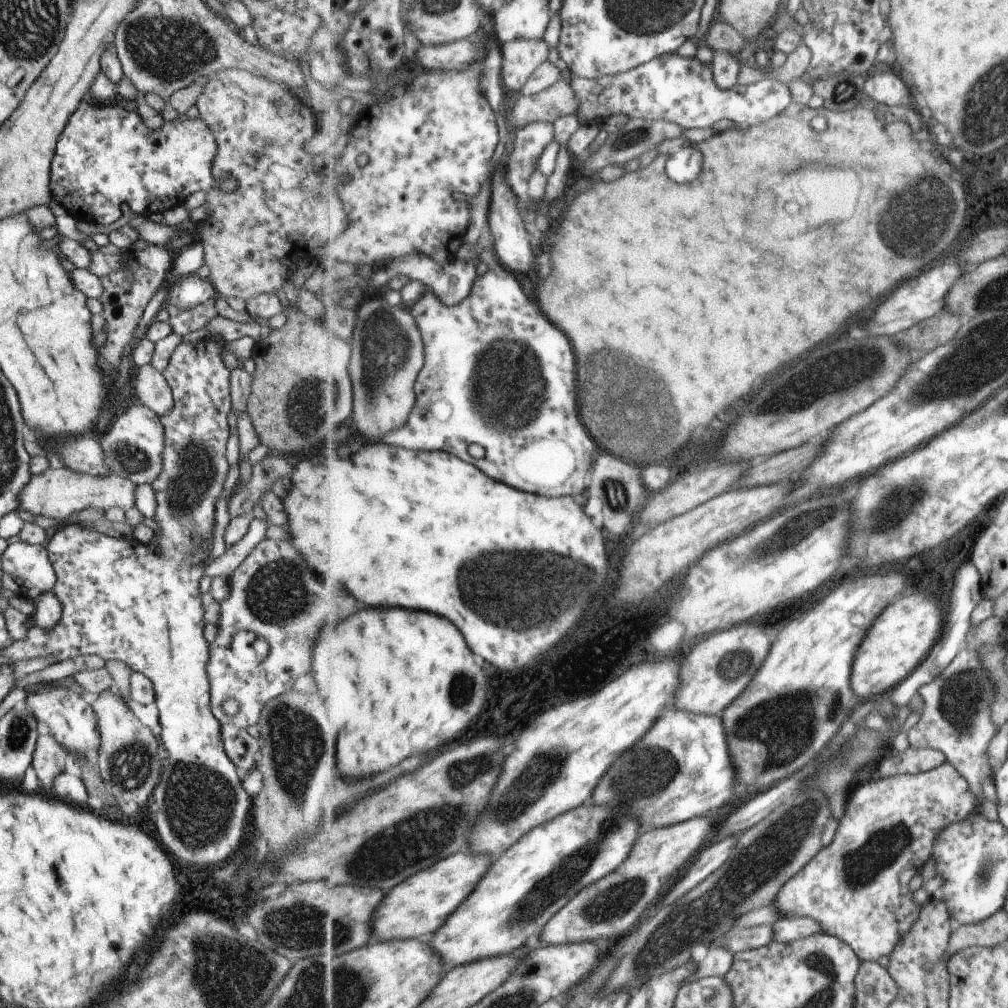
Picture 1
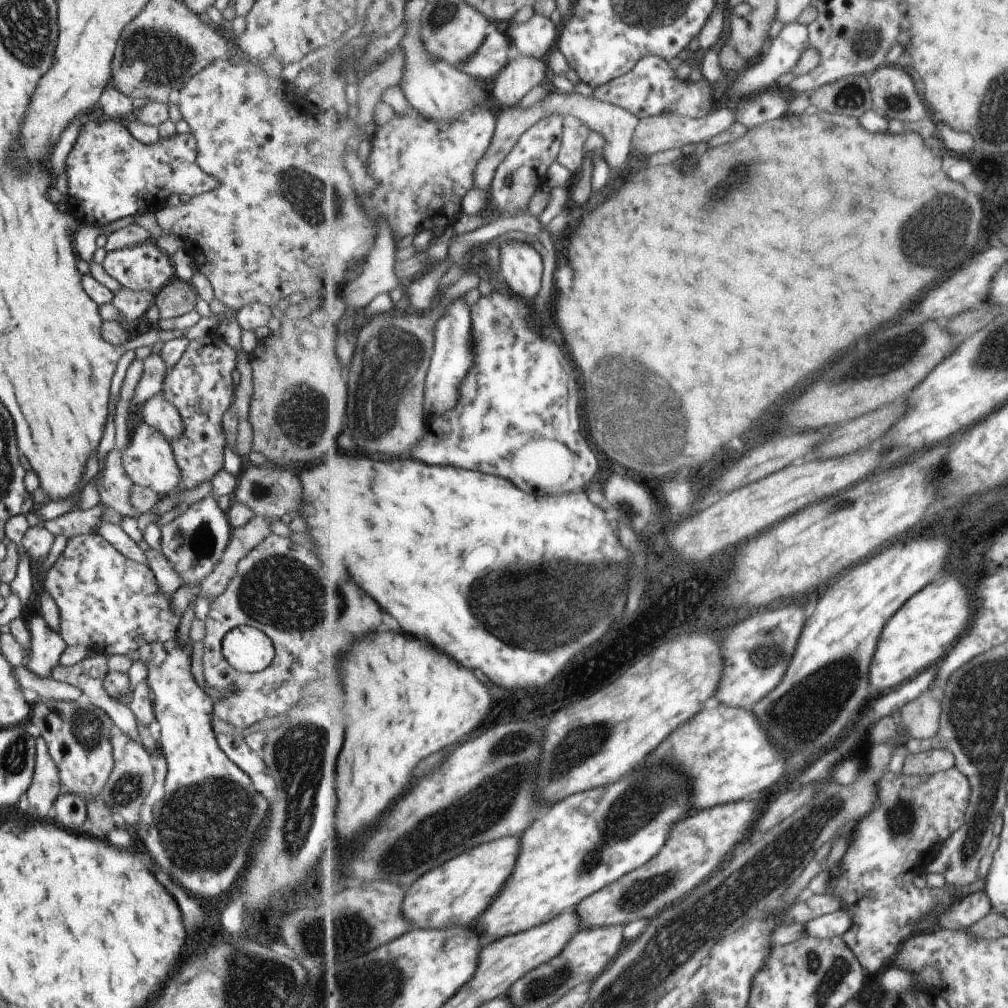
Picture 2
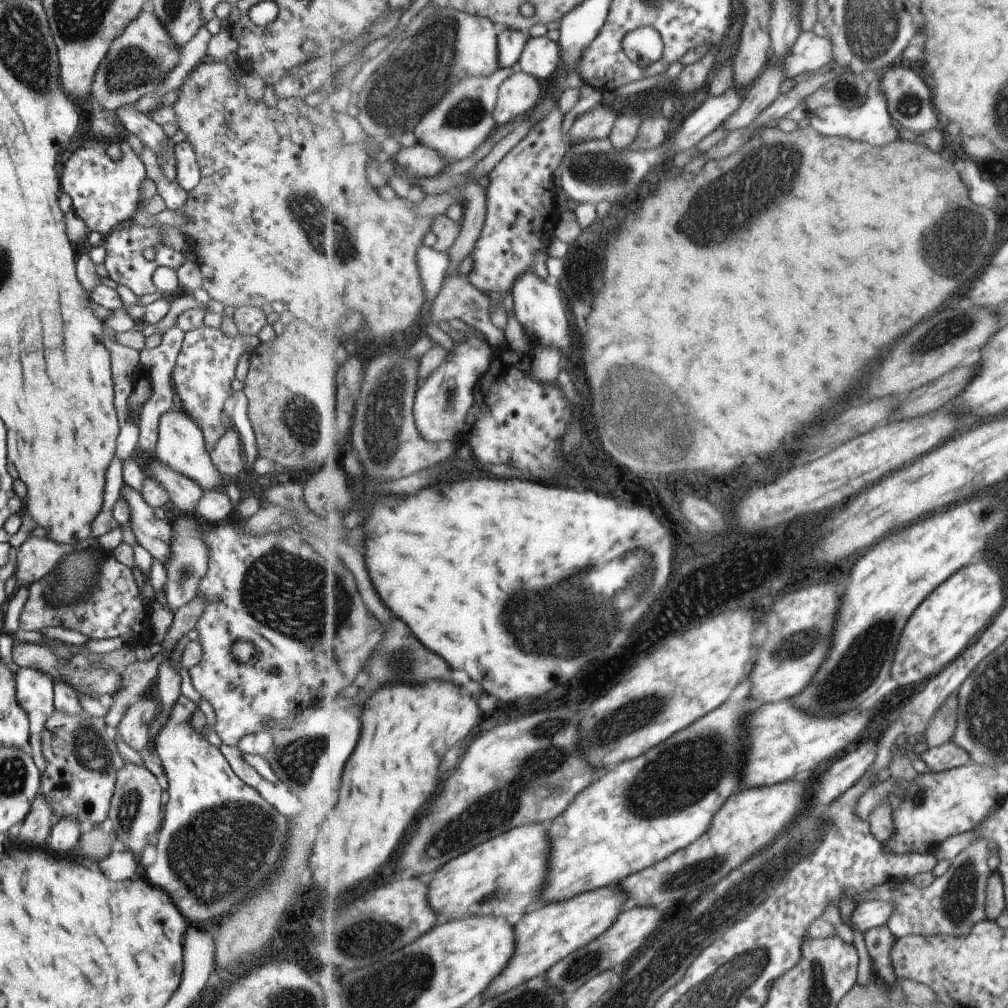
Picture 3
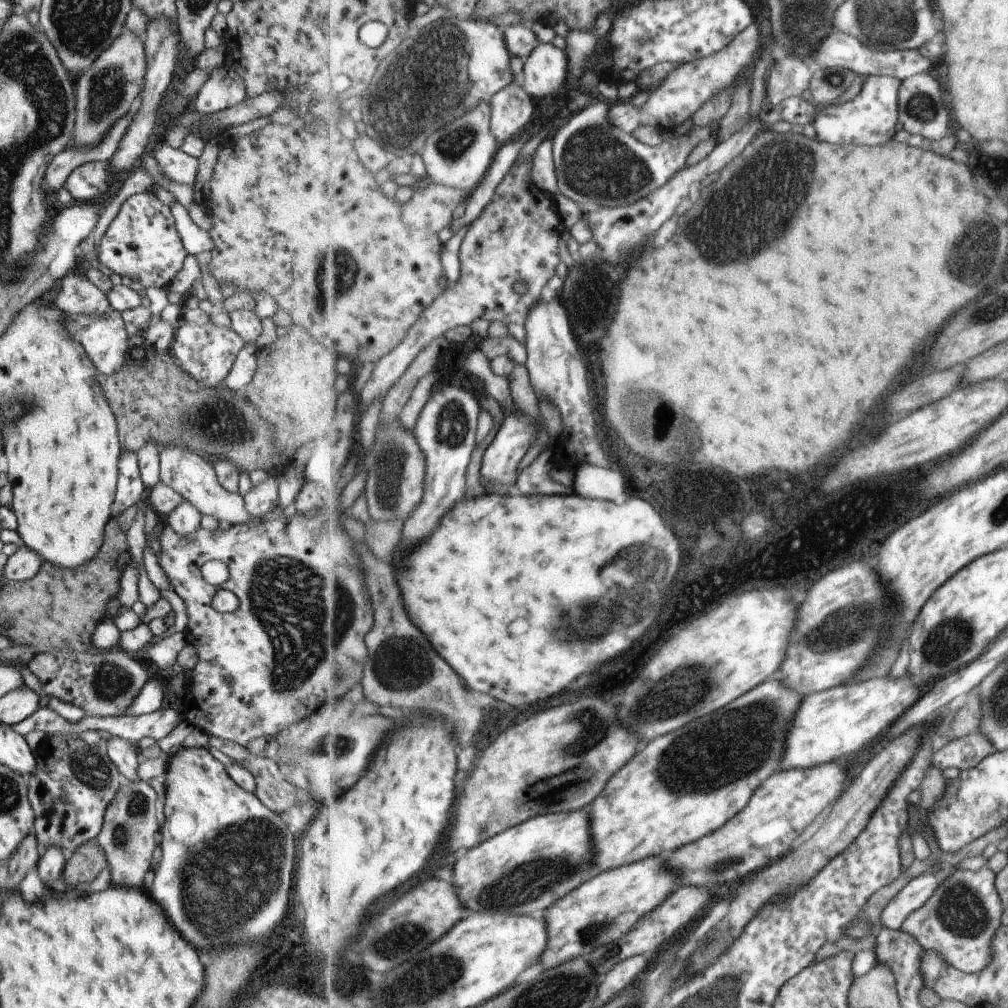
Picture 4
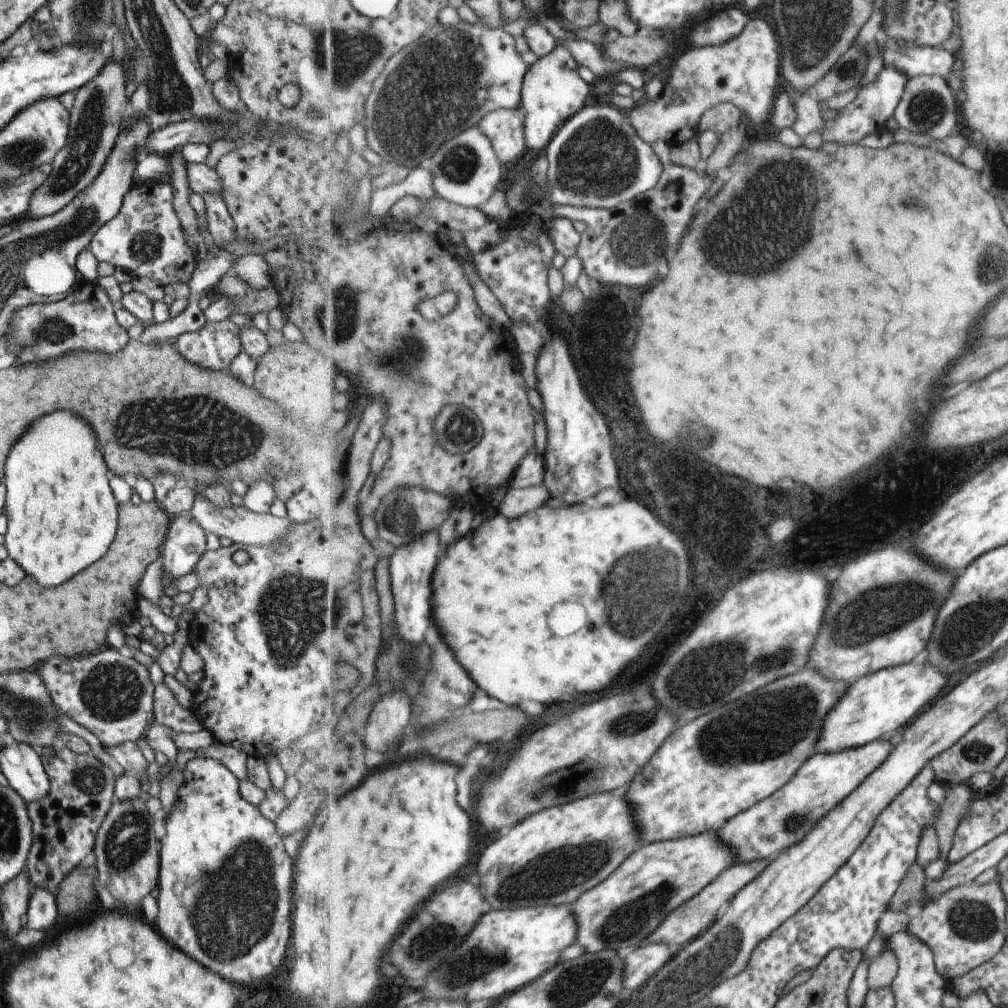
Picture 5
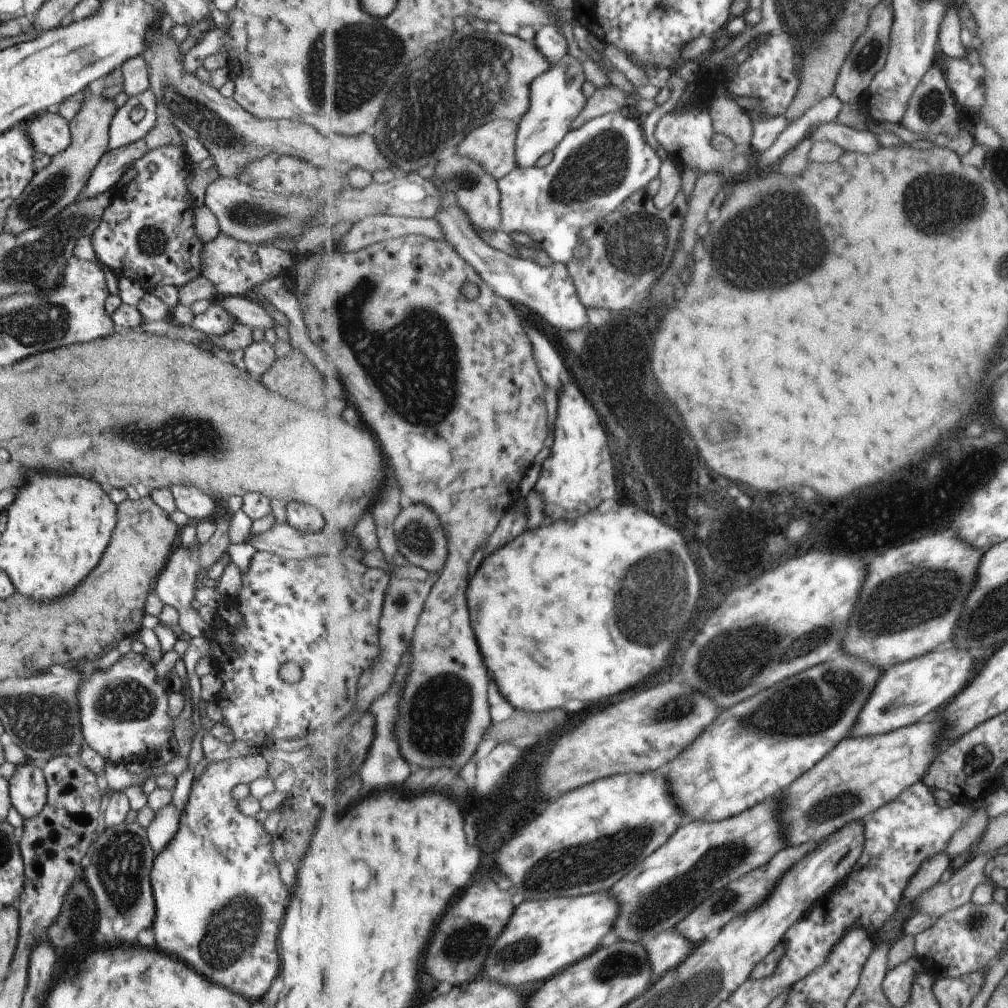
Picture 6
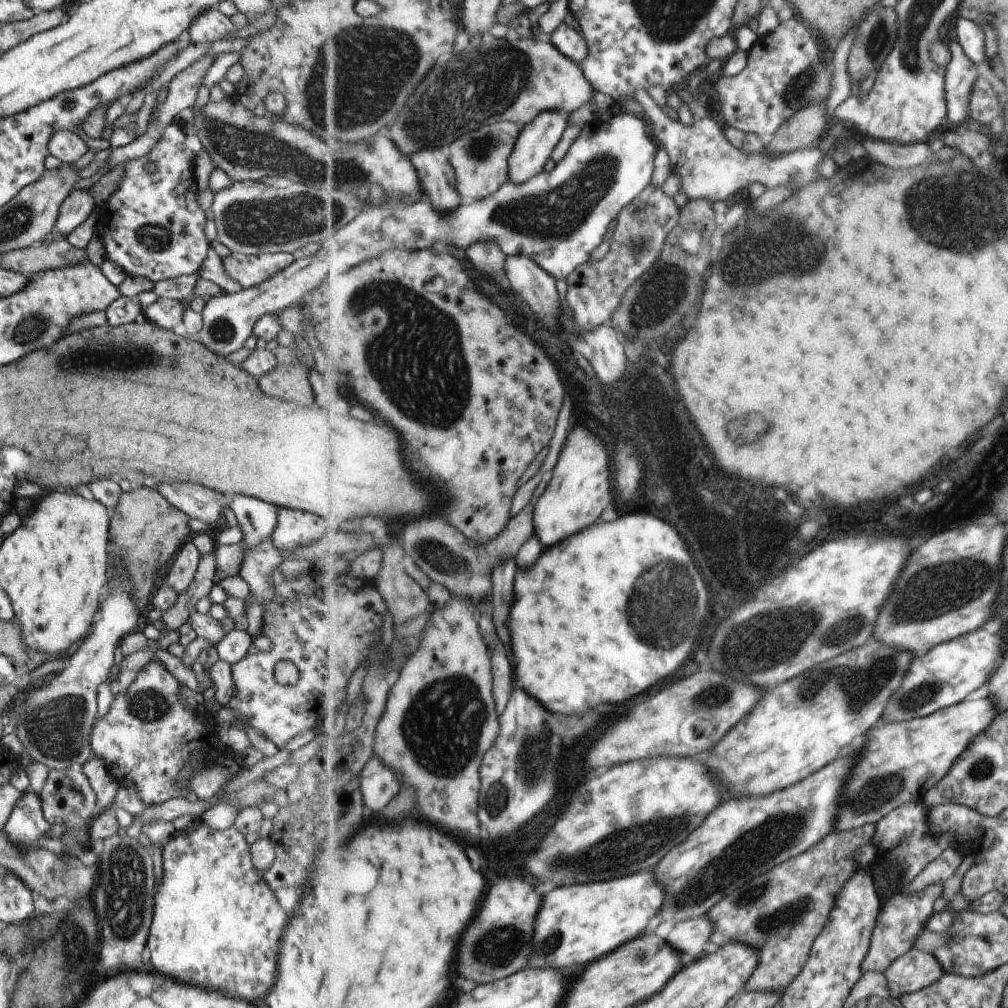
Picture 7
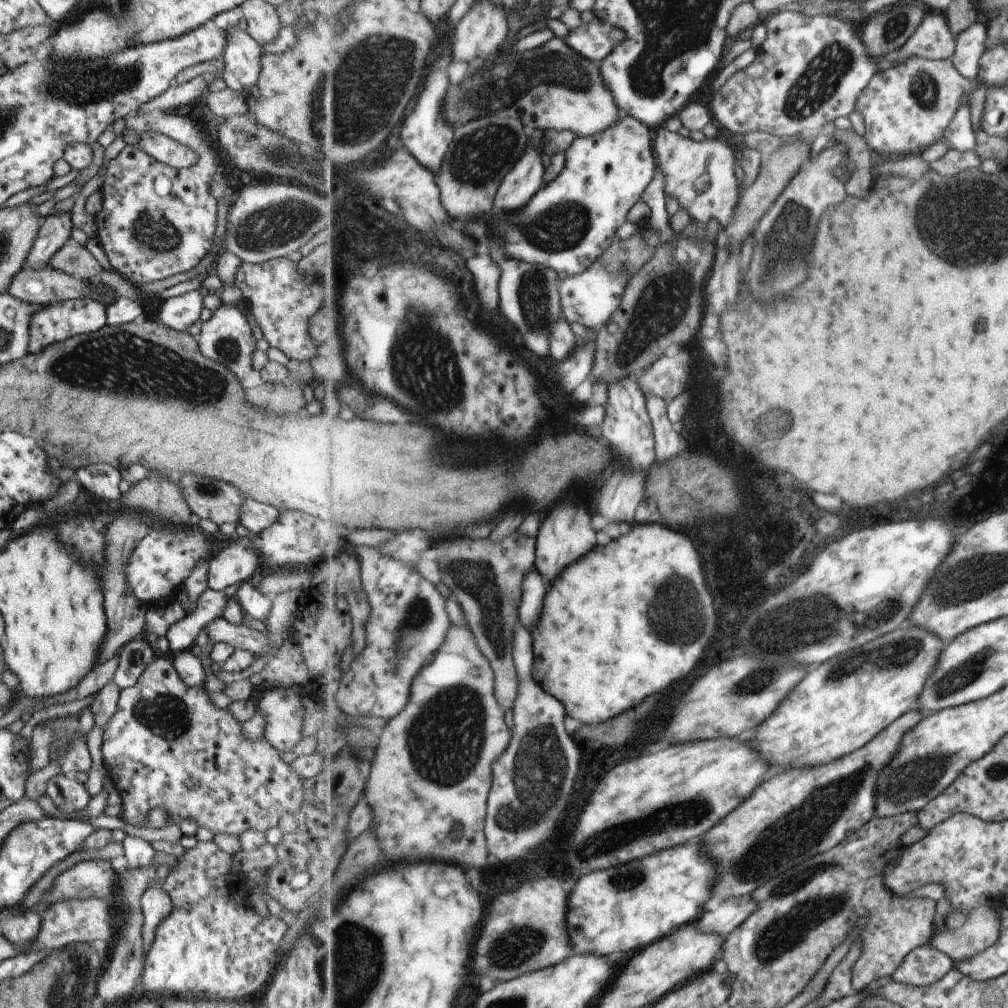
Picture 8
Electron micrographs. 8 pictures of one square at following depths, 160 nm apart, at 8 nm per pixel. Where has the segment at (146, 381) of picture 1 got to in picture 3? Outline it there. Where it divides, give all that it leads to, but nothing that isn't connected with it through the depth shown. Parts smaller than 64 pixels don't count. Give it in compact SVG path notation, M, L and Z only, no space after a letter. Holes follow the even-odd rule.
M172 406L161 414L156 431L157 438L153 452L156 459L179 474L191 477L202 488L202 492L213 490L215 486L222 483L218 471L212 465L210 456L204 449L202 432L179 406Z

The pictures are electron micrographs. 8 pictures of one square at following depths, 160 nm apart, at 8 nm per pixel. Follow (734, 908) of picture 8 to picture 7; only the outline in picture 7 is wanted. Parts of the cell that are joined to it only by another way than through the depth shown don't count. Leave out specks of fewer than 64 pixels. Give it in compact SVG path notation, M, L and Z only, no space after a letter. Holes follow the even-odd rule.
M706 916L676 924L665 937L673 949L684 957L684 966L695 962L707 953L717 951L710 938L714 934L714 923Z

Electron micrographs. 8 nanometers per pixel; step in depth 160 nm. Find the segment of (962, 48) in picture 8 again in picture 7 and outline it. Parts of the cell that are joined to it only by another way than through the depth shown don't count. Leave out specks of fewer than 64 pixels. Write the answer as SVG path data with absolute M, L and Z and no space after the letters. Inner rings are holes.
M959 17L956 27L956 39L964 48L965 54L983 68L988 60L985 57L985 32L975 21Z

